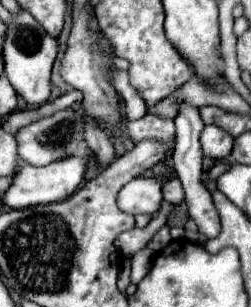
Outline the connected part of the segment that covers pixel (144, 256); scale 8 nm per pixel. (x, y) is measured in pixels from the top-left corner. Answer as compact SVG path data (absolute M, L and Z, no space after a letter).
M142 248L140 252L134 254L134 258L132 258L132 276L130 276L132 284L138 284L148 274L150 264L152 264L152 256L154 256L154 252L148 250L148 248Z

